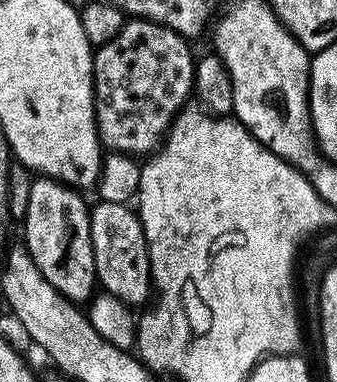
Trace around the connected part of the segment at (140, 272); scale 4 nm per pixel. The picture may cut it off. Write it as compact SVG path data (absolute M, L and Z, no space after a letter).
M97 201L95 205L90 210L90 236L99 289L110 296L118 296L118 300L127 306L147 307L154 287L146 232L140 223L139 213L127 202L110 204Z

